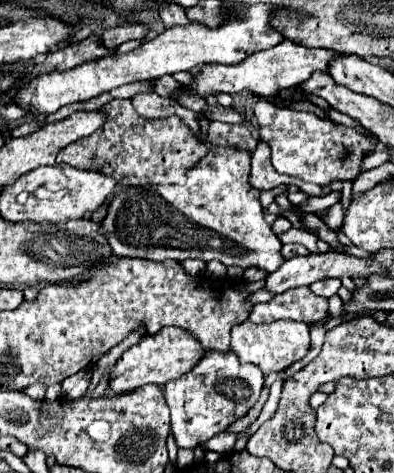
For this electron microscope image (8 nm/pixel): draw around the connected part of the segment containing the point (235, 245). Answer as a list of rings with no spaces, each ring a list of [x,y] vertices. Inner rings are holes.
[[[232,147],[210,149],[208,155],[198,161],[188,173],[188,181],[182,187],[164,187],[164,185],[142,185],[142,187],[120,187],[114,193],[114,199],[108,205],[106,217],[100,225],[100,233],[108,237],[112,253],[116,257],[138,257],[162,263],[166,259],[186,261],[218,259],[226,267],[238,265],[242,269],[260,267],[266,273],[272,273],[282,265],[284,257],[280,255],[280,239],[274,235],[270,225],[264,221],[264,211],[260,205],[260,191],[248,183],[250,175],[250,155]]]

